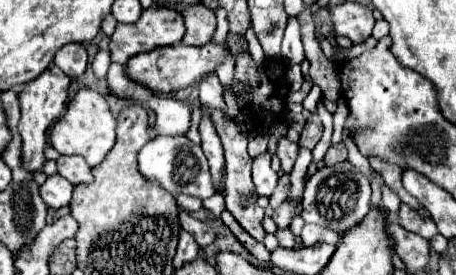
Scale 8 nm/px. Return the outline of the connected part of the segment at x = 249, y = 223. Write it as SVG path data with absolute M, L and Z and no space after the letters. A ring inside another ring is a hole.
M201 104L201 110L205 110L205 112L209 114L209 118L213 120L213 126L217 128L217 134L221 136L221 144L223 144L223 150L225 150L225 160L227 160L225 206L227 206L227 210L233 214L233 218L235 218L257 242L263 242L263 238L265 238L265 232L263 232L263 228L261 228L263 208L257 204L257 194L255 194L255 188L253 188L251 172L249 172L249 168L251 168L251 156L247 154L247 134L241 132L235 122L227 120L221 110L211 108L211 106L205 106L205 104Z

